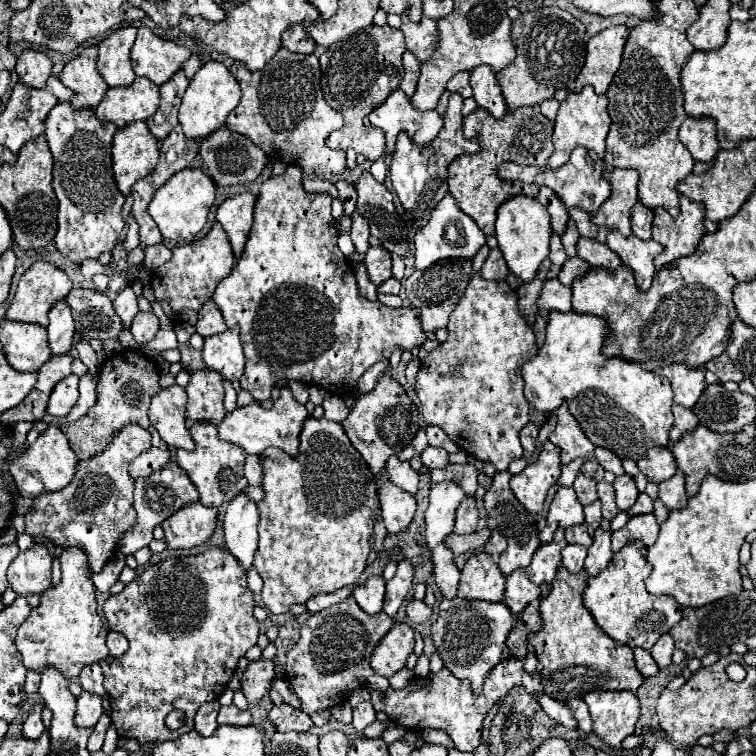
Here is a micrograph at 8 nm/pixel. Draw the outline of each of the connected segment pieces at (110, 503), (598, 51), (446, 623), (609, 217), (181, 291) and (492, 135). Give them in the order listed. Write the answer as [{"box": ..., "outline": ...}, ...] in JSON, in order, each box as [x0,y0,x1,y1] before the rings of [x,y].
[{"box":[26,424,150,572],"outline":[[[132,424],[132,426],[126,426],[124,430],[120,430],[114,436],[114,440],[108,444],[108,448],[104,452],[100,452],[100,456],[92,456],[92,460],[78,462],[76,474],[66,488],[62,488],[60,492],[46,492],[44,496],[38,496],[34,500],[34,510],[30,510],[26,514],[26,534],[44,536],[60,548],[68,548],[68,546],[84,548],[84,552],[88,554],[88,564],[90,564],[92,572],[100,572],[102,566],[114,556],[120,536],[128,528],[132,528],[132,524],[136,524],[136,512],[132,506],[134,478],[130,476],[128,466],[140,452],[144,452],[148,448],[150,448],[150,434],[144,428]]]},{"box":[574,26,628,94],"outline":[[[610,26],[588,40],[586,64],[578,78],[574,80],[574,90],[582,90],[586,84],[594,88],[596,94],[604,94],[622,62],[624,44],[628,40],[628,26]]]},{"box":[432,600,516,692],"outline":[[[442,600],[438,620],[432,624],[432,640],[440,650],[444,666],[456,676],[470,680],[474,692],[482,690],[486,674],[496,666],[502,656],[508,632],[514,628],[516,616],[508,612],[504,602],[482,602],[482,600]]]},{"box":[594,168,638,236],"outline":[[[612,168],[608,180],[612,184],[612,194],[598,212],[598,216],[604,220],[594,222],[630,236],[630,210],[638,202],[638,172],[628,168]]]},{"box":[150,222,234,324],"outline":[[[214,222],[212,230],[202,238],[192,242],[190,246],[178,246],[172,250],[172,258],[156,268],[150,276],[150,286],[154,288],[156,300],[162,306],[164,314],[174,322],[186,322],[196,324],[198,310],[204,304],[204,300],[212,298],[214,288],[222,278],[226,278],[234,266],[234,252],[230,246],[230,240],[222,228],[222,224]]]},{"box":[448,108,554,234],"outline":[[[478,108],[476,110],[480,130],[478,130],[478,140],[480,140],[480,152],[478,154],[462,154],[458,156],[450,166],[448,166],[448,190],[456,198],[458,206],[478,224],[478,228],[486,234],[494,234],[494,220],[496,220],[496,210],[498,206],[508,200],[510,196],[516,194],[528,194],[536,196],[538,186],[530,186],[530,192],[524,192],[524,184],[514,184],[514,182],[504,182],[498,178],[498,166],[502,162],[516,162],[524,166],[546,166],[554,146],[552,146],[552,128],[554,122],[542,116],[536,108],[516,108],[514,112],[506,112],[502,120],[494,118],[486,110]]]}]

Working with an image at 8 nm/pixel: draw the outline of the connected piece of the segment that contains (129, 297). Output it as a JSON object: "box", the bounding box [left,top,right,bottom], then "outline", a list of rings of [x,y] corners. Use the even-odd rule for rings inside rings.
{"box":[114,286,138,326],"outline":[[[130,286],[124,288],[124,290],[116,296],[116,300],[114,300],[114,308],[116,308],[116,314],[122,318],[122,322],[124,322],[126,326],[130,326],[132,318],[134,318],[136,312],[138,312],[136,294],[134,294],[134,290],[132,290]]]}

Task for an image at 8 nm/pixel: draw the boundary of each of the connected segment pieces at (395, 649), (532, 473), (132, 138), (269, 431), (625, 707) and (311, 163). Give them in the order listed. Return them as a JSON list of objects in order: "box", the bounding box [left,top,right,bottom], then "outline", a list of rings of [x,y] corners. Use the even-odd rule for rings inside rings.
[{"box":[372,622,414,678],"outline":[[[396,622],[390,632],[380,640],[372,654],[372,668],[376,674],[390,678],[394,672],[404,668],[406,658],[414,648],[414,632],[408,624]]]},{"box":[510,440,560,514],"outline":[[[546,440],[536,462],[528,464],[520,474],[512,476],[510,488],[514,496],[526,506],[528,512],[540,514],[548,490],[558,482],[558,478],[560,478],[560,448],[556,448],[550,440]]]},{"box":[112,122,158,196],"outline":[[[132,122],[114,134],[112,162],[118,190],[128,196],[132,184],[146,178],[158,164],[158,140],[146,122]]]},{"box":[218,386,308,456],"outline":[[[288,386],[280,390],[280,398],[274,400],[274,406],[270,410],[262,408],[258,402],[252,402],[250,406],[236,408],[234,412],[226,414],[222,424],[218,426],[218,436],[226,442],[232,442],[236,446],[242,446],[248,454],[262,454],[266,448],[274,446],[284,450],[290,456],[298,454],[300,444],[300,432],[304,428],[304,420],[308,418],[308,410],[304,404],[300,404]]]},{"box":[584,690,640,748],"outline":[[[596,690],[596,692],[588,692],[584,700],[592,714],[594,734],[602,738],[608,746],[620,748],[620,742],[634,732],[634,724],[640,716],[640,698],[628,690]]]},{"box":[226,48,346,178],"outline":[[[280,48],[262,70],[252,72],[236,60],[230,72],[242,88],[242,100],[226,120],[232,132],[248,136],[268,158],[298,164],[306,174],[332,178],[346,170],[346,154],[330,150],[324,142],[330,132],[344,126],[344,120],[322,96],[320,64],[314,54],[304,56]]]}]

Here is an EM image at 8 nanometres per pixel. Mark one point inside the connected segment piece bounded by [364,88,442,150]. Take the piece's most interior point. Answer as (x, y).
(397, 113)

